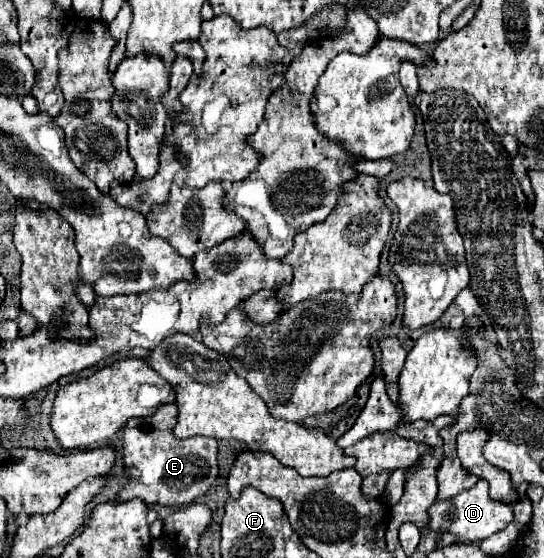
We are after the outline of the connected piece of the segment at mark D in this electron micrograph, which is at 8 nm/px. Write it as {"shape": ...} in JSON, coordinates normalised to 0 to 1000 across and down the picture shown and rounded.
{"shape":[[[881,860],[869,878],[855,878],[851,885],[818,896],[818,900],[800,900],[789,910],[789,925],[792,925],[792,946],[803,953],[825,953],[844,961],[855,971],[877,971],[877,968],[892,968],[910,953],[921,953],[932,946],[932,939],[943,932],[943,914],[936,903],[914,900],[906,892],[899,892],[895,882],[895,860]]]}

